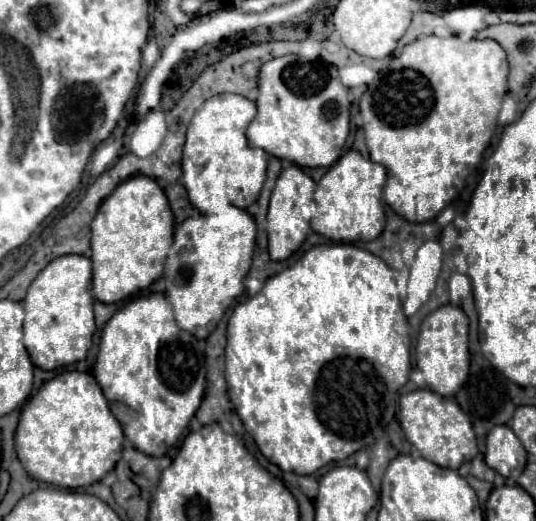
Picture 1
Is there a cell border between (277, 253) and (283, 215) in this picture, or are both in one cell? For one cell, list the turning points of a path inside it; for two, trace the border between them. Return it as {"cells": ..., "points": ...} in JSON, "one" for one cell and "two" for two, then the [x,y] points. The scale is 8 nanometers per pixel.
{"cells":"one","points":[[278,252]]}

